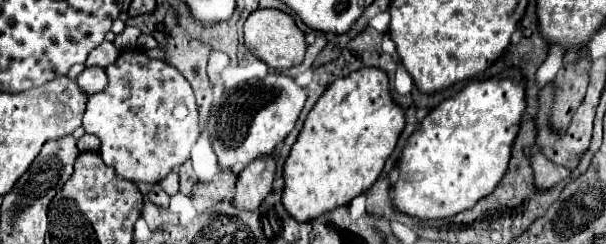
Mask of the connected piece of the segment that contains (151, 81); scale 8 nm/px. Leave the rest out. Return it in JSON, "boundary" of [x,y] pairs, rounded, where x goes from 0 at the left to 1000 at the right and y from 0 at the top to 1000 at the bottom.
{"boundary":[[[233,201],[203,209],[190,258],[173,275],[173,299],[180,348],[173,373],[147,389],[137,529],[167,570],[163,635],[200,734],[262,750],[285,684],[312,652],[312,619],[328,570],[318,365],[289,275],[246,242]]]}

